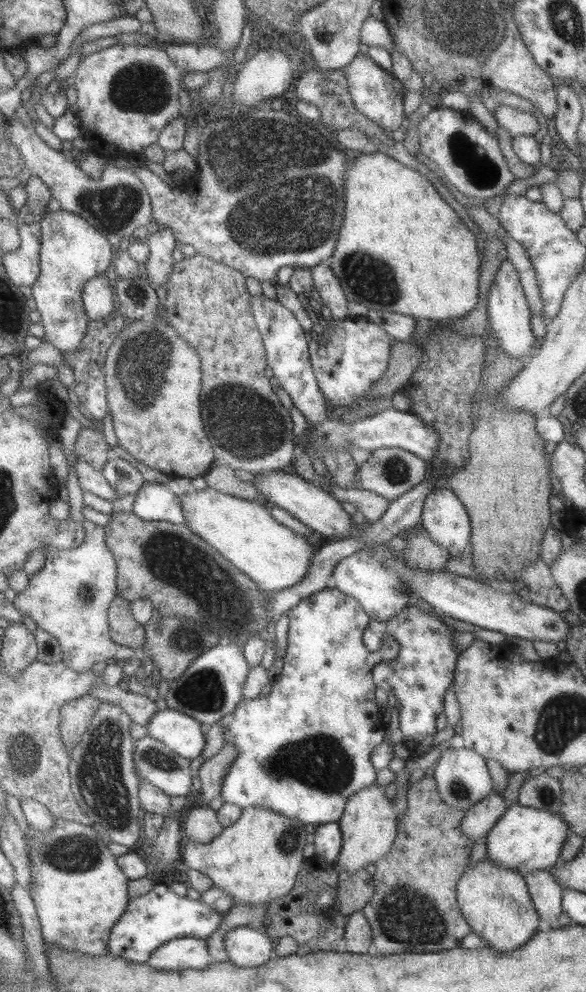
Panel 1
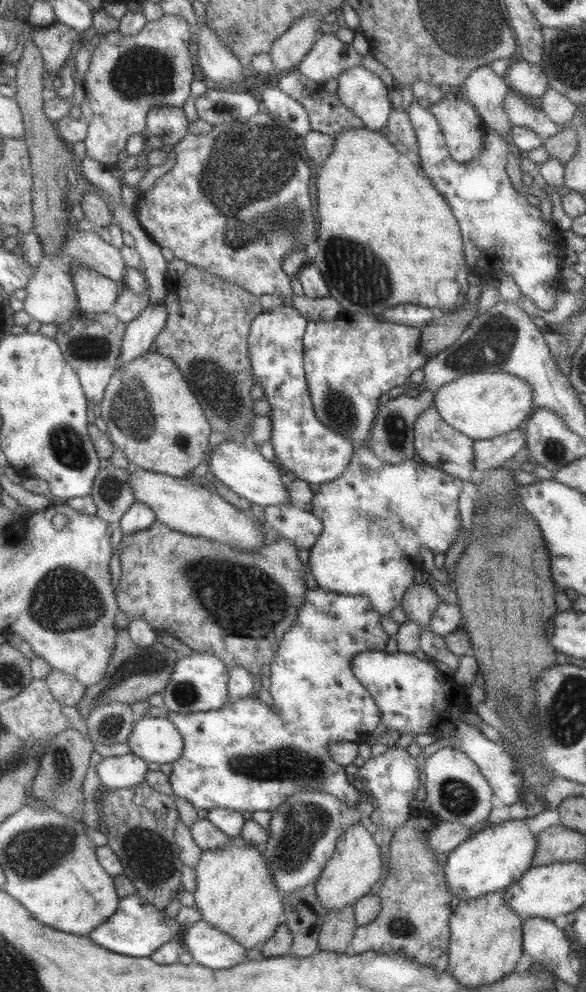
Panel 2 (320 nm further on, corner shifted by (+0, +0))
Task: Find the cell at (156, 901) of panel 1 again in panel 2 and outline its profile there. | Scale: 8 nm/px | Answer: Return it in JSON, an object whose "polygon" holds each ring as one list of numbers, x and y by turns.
{"polygon":[[133,894,120,898,116,911,105,922,96,926,87,936,97,946,102,946,109,952,140,959,141,957,148,957,164,942,178,940,180,933,181,930,174,918,166,917,164,910,157,910,142,896]]}

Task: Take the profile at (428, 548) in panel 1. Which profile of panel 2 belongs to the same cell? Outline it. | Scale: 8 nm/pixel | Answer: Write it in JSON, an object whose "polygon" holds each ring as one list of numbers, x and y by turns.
{"polygon":[[423,575,405,591,400,602,406,620,416,622,421,631,429,628,437,605,437,595,424,580]]}

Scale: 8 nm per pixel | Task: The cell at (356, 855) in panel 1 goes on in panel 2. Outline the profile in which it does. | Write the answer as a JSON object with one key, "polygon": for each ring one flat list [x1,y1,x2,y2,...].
{"polygon":[[360,822,350,826,337,839,333,854,314,882,318,903,327,911,343,910,348,904,354,904,365,893,369,893,382,875,379,855,377,836,371,836]]}

